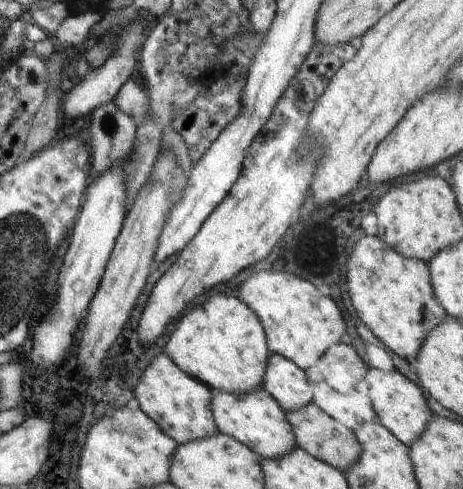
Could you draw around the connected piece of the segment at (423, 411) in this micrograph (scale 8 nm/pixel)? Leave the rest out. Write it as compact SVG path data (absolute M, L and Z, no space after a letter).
M377 368L368 370L368 390L366 390L366 406L358 406L358 410L368 408L368 412L374 412L378 421L387 428L402 444L412 446L422 432L428 428L428 422L432 420L432 411L428 407L421 386L408 380L401 372L382 372Z

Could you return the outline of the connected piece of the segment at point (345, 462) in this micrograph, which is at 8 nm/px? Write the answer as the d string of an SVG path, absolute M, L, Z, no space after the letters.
M312 402L296 412L286 412L286 420L292 426L292 432L296 436L296 444L303 448L310 456L337 468L340 472L346 472L362 454L362 446L356 440L353 430L344 426L326 412L316 403Z

